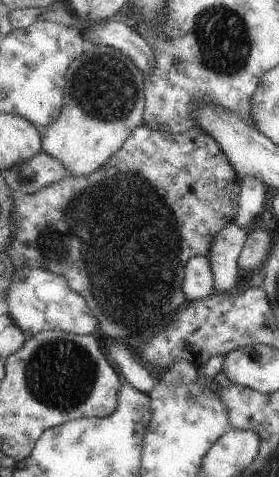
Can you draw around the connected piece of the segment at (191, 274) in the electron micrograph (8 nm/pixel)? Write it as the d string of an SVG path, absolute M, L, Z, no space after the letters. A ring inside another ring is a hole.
M195 256L184 265L181 291L187 302L200 300L215 291L214 277L208 256Z

